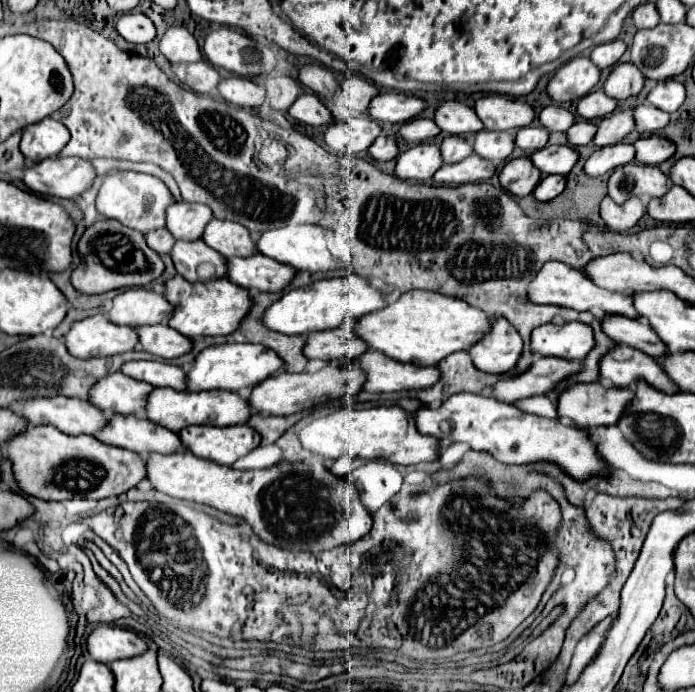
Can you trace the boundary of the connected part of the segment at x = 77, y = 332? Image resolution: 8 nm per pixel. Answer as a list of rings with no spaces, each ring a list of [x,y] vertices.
[[[103,313],[75,321],[63,337],[67,351],[79,359],[117,355],[131,351],[137,345],[135,331],[131,327],[113,325]]]

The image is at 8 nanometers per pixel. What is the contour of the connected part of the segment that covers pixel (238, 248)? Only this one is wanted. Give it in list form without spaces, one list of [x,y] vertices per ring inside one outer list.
[[[211,219],[203,231],[203,241],[223,257],[257,253],[255,241],[249,237],[249,231],[241,223],[227,219]]]

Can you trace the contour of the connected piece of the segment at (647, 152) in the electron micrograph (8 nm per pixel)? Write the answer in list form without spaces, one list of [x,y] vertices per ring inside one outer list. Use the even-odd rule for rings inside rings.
[[[661,135],[641,137],[633,143],[633,147],[635,147],[635,161],[639,161],[639,163],[657,165],[675,153],[675,145]]]

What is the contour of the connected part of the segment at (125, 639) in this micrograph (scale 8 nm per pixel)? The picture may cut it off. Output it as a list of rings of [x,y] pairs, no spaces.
[[[97,625],[87,637],[89,655],[105,665],[109,665],[115,659],[135,657],[145,649],[147,645],[137,633],[117,625]]]

